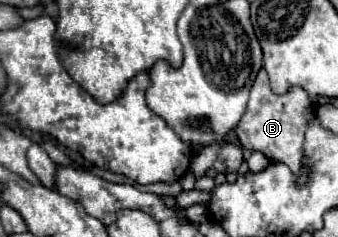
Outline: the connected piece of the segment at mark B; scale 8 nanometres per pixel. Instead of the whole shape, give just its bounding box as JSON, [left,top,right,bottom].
[236,70,314,172]

